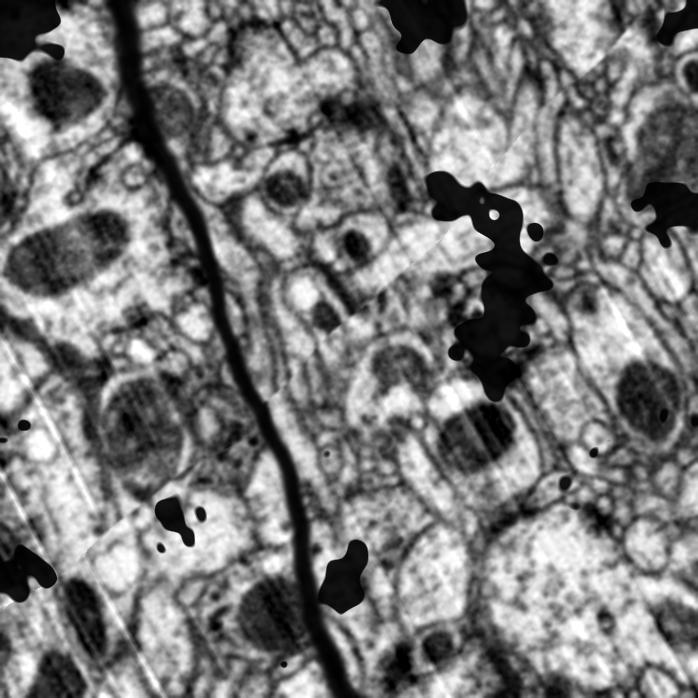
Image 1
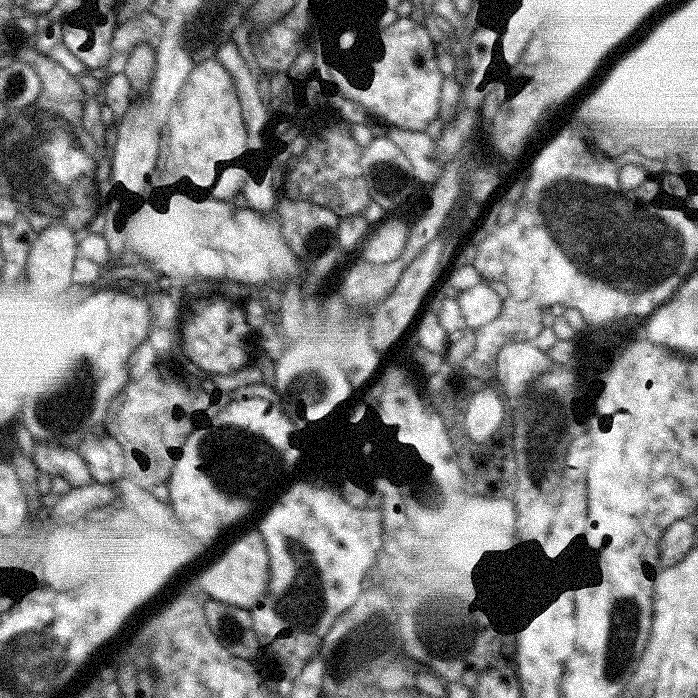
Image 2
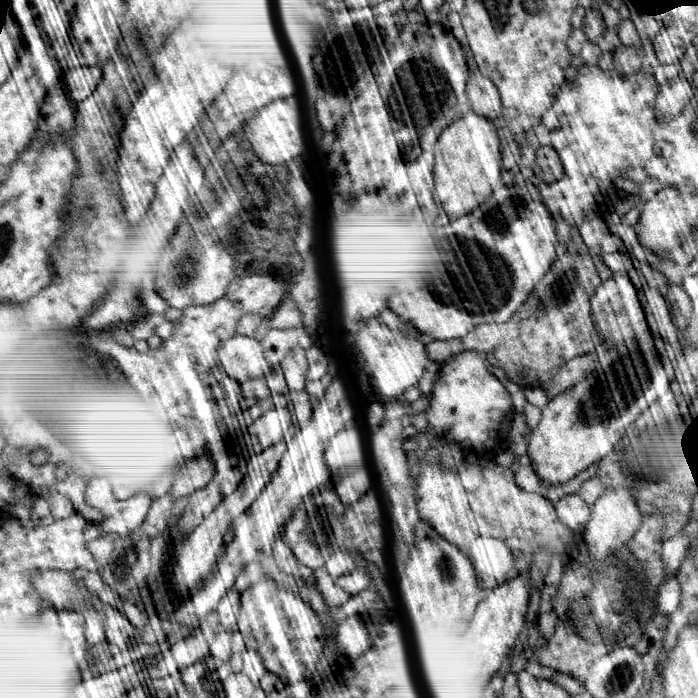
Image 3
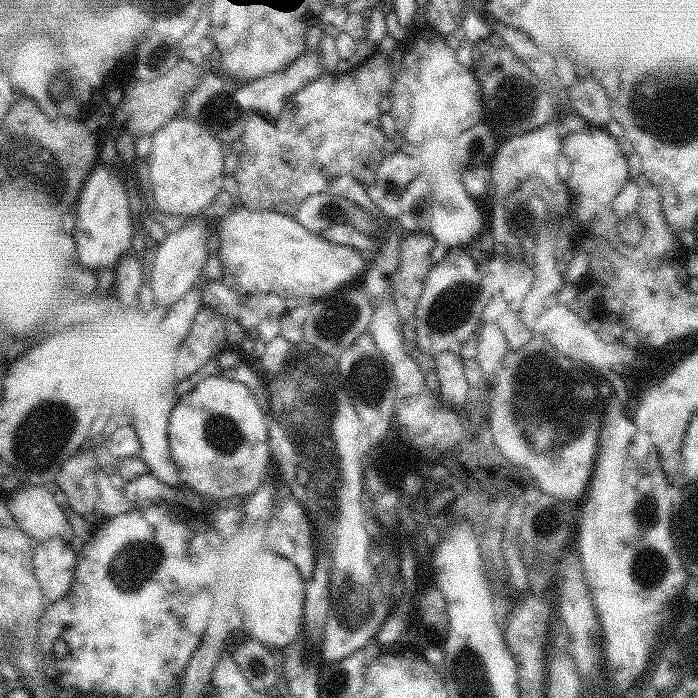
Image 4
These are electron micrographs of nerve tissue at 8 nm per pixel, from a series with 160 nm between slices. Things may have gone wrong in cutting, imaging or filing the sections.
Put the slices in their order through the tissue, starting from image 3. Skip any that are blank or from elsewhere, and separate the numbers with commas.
3, 2, 1, 4

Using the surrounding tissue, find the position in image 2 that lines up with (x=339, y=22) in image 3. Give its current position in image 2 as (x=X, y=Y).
(x=383, y=667)

